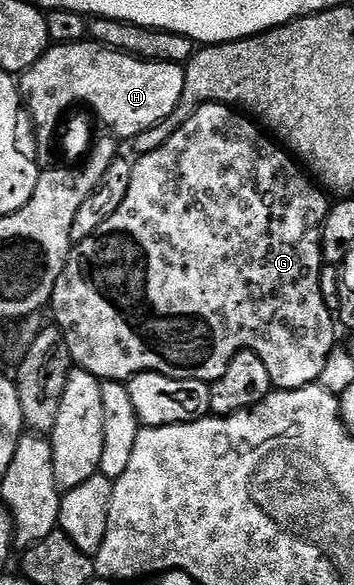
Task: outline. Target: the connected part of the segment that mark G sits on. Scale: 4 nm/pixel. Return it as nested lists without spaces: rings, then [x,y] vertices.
[[[202,104],[191,114],[188,122],[184,122],[180,130],[176,130],[176,134],[172,134],[172,138],[160,146],[160,150],[152,150],[152,154],[137,157],[133,166],[128,198],[124,198],[120,210],[116,210],[116,214],[112,214],[112,218],[108,218],[100,230],[84,238],[82,244],[73,245],[54,287],[53,323],[68,342],[71,361],[103,382],[126,382],[139,372],[159,372],[181,380],[213,382],[220,378],[220,374],[224,374],[224,370],[228,370],[228,362],[232,362],[236,353],[251,348],[260,354],[260,358],[264,358],[264,366],[268,366],[268,374],[275,389],[287,392],[319,383],[324,362],[328,362],[328,354],[336,347],[336,316],[324,302],[324,294],[320,290],[324,267],[322,224],[332,207],[331,201],[326,201],[327,193],[303,171],[298,160],[281,143],[271,139],[249,115],[231,108],[229,104]]]

